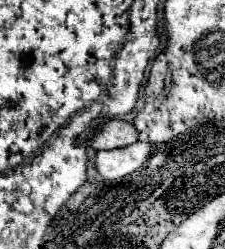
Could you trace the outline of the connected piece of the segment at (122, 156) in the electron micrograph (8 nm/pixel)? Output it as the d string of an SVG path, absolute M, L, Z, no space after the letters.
M135 142L125 148L97 152L95 168L105 182L111 182L133 174L149 158L149 154L151 154L149 142Z

